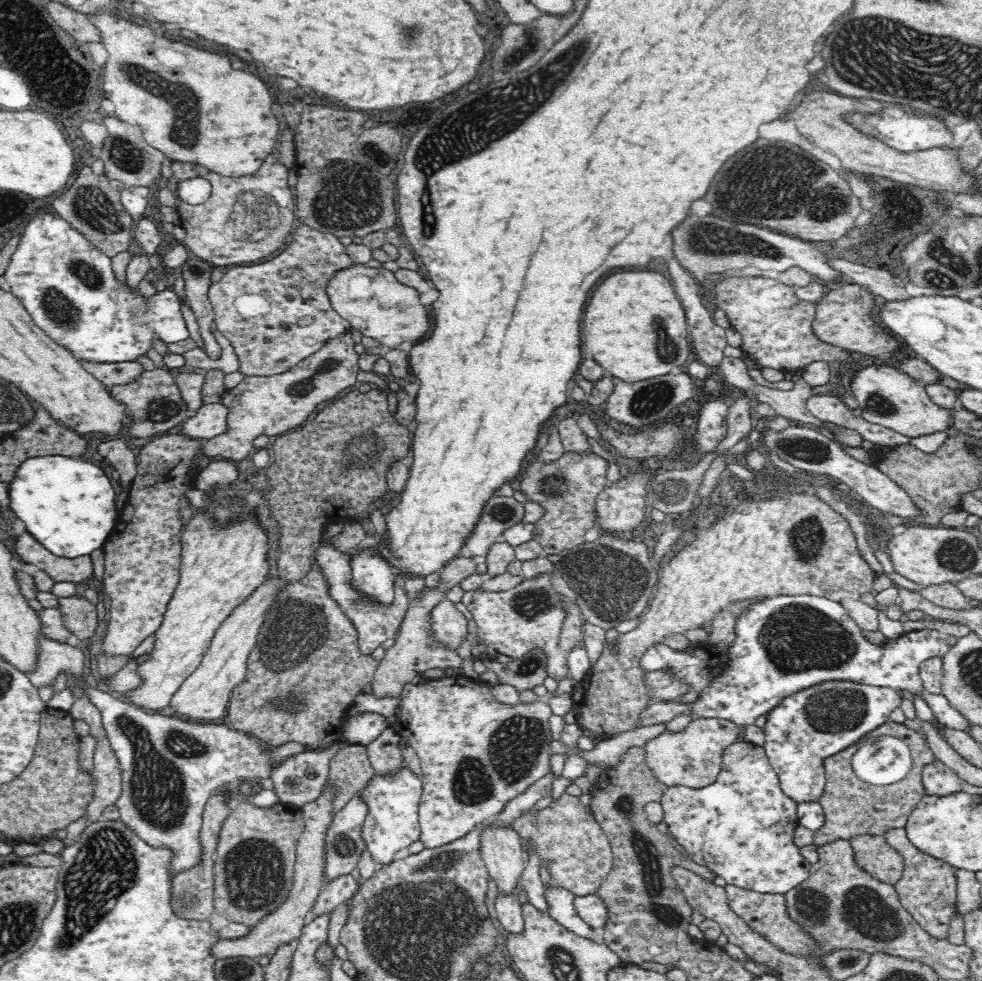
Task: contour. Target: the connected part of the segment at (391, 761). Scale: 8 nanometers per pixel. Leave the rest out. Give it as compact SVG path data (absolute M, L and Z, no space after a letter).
M392 728L365 746L370 765L376 773L396 773L400 766L404 766L398 745L400 740L401 736Z

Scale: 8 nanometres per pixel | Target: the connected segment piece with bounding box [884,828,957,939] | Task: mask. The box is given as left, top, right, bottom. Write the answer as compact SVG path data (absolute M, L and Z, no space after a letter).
M892 828L884 834L886 840L904 857L902 878L894 884L901 904L918 919L918 923L934 937L947 938L951 916L957 911L957 884L954 866L914 846L905 828Z

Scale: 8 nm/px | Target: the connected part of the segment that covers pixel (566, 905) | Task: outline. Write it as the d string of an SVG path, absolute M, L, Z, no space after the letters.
M554 884L550 888L546 888L548 911L550 911L552 918L578 936L589 938L592 928L578 916L573 907L574 898L576 896L561 886Z

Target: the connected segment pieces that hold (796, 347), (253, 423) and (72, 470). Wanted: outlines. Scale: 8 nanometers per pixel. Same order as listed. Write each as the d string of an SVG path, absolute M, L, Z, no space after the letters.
M743 272L728 273L720 276L720 282L714 283L712 292L715 296L715 304L726 315L732 329L741 336L741 346L745 358L753 362L755 366L762 368L774 368L783 374L803 374L807 366L812 362L846 362L850 358L850 351L838 348L824 341L820 341L814 333L812 322L815 316L817 303L800 300L795 293L795 288L779 282L763 278L760 273Z
M350 332L340 333L326 341L320 350L291 366L286 372L274 376L246 376L234 388L226 389L221 394L219 403L226 407L226 432L214 438L206 439L203 450L206 455L218 456L229 461L242 460L252 452L253 442L258 436L280 436L304 425L314 413L327 401L341 396L347 390L355 388L358 383L355 376L358 370L358 354L354 351L354 340Z
M36 455L26 458L15 470L12 480L8 483L10 510L20 518L26 530L52 554L64 558L86 557L86 554L102 548L110 536L116 510L116 490L110 484L110 478L94 464L74 460L68 456Z

